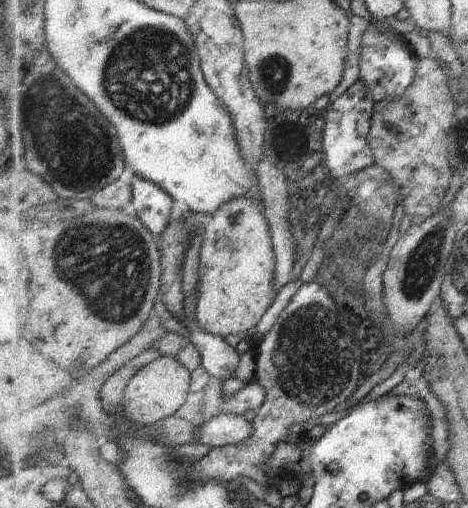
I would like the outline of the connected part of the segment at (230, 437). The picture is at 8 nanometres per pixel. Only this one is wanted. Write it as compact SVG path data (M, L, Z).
M220 415L199 427L201 432L197 442L212 447L243 444L253 433L250 422L234 415Z

